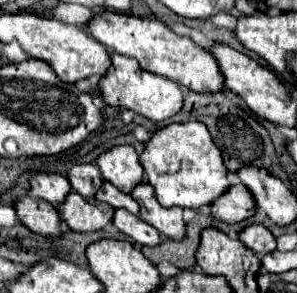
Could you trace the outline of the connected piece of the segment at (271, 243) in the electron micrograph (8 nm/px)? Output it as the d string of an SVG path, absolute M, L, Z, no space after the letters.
M253 224L253 226L247 226L241 234L239 234L239 240L251 248L255 254L259 256L265 256L269 252L273 252L277 248L277 242L275 242L275 236L265 228L265 226L259 226L259 224Z

